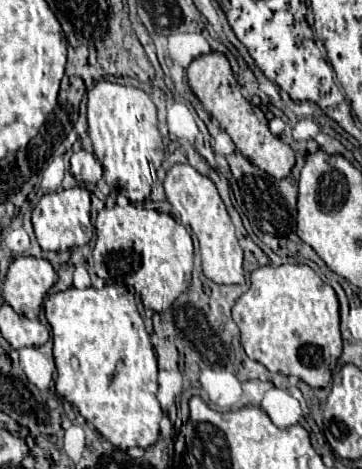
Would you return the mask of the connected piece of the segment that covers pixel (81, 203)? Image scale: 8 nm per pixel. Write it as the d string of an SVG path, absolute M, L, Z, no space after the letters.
M69 188L69 190L45 194L33 208L33 216L31 216L39 246L45 252L49 250L61 252L73 246L85 246L93 236L93 226L89 222L89 206L91 206L89 190L85 188Z

